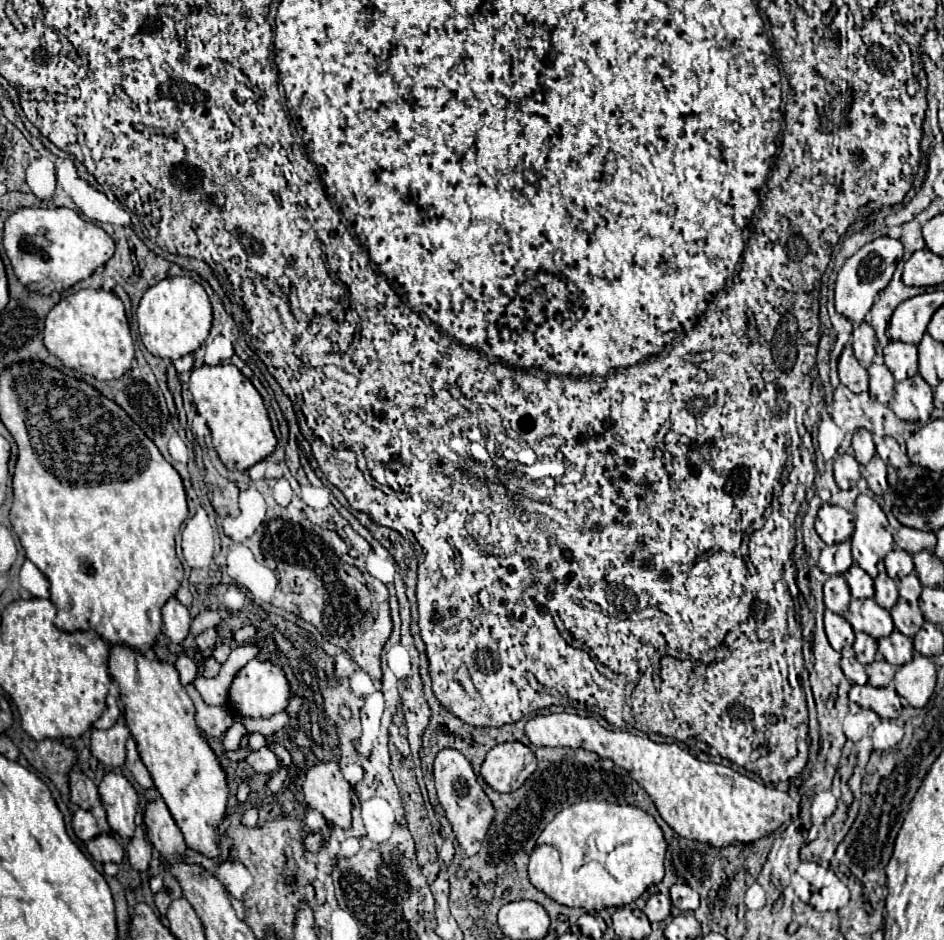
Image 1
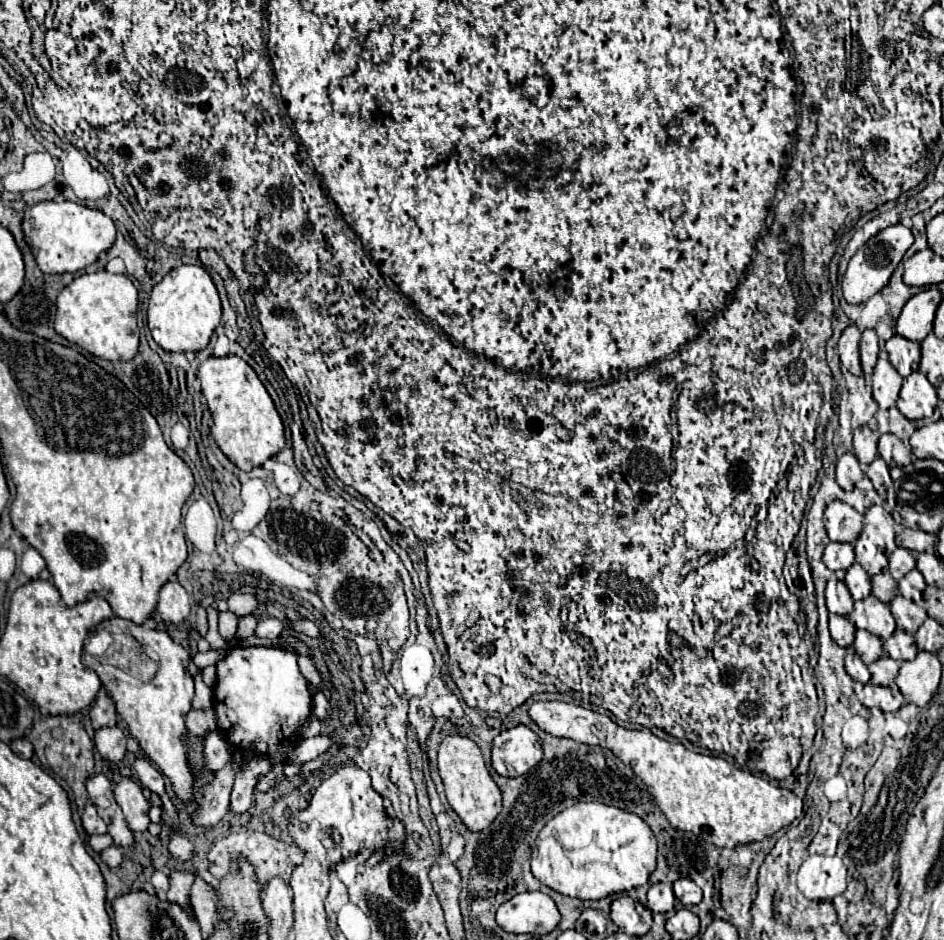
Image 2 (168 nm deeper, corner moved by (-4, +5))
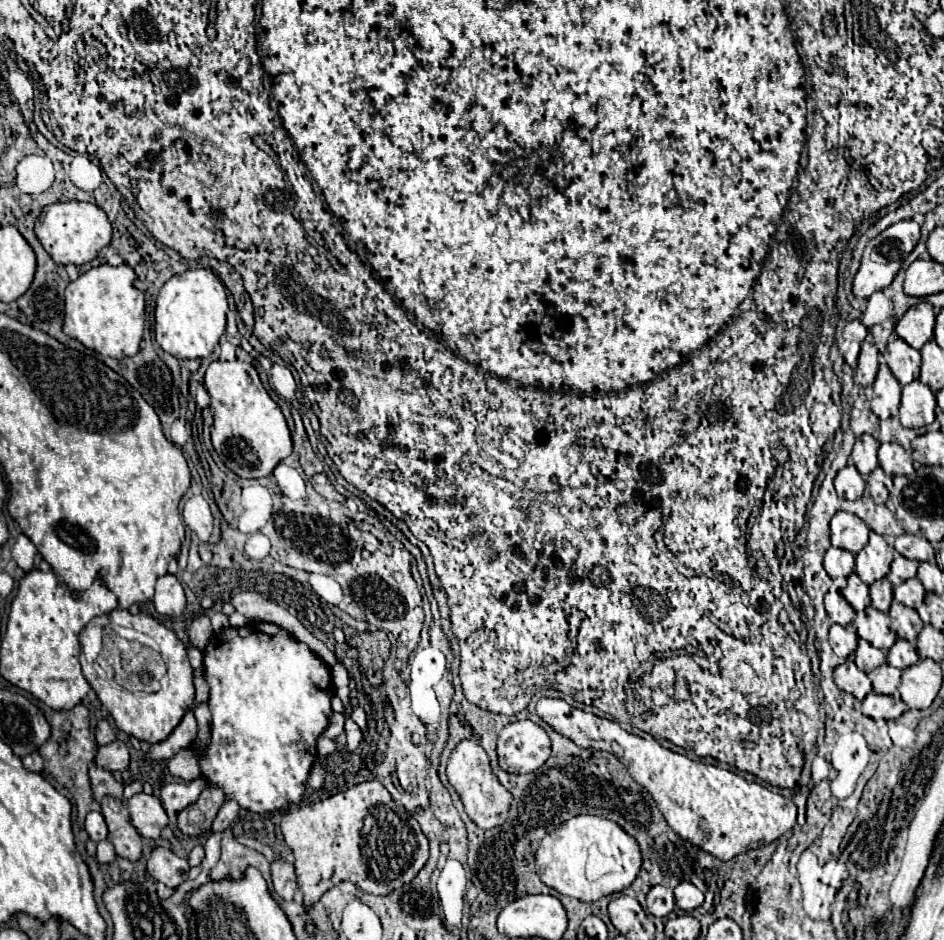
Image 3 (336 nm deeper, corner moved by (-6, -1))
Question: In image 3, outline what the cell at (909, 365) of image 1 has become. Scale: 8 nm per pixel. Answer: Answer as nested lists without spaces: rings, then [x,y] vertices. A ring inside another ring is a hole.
[[[892,338],[888,342],[888,368],[896,376],[896,380],[904,386],[910,384],[916,378],[916,372],[920,370],[920,352],[908,346],[900,338]]]

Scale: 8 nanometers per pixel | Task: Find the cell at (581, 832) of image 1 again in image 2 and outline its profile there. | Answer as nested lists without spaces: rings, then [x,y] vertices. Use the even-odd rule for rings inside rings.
[[[580,802],[576,806],[570,806],[566,808],[564,812],[556,814],[544,828],[542,832],[538,834],[536,838],[536,844],[534,844],[534,850],[532,850],[532,874],[542,882],[546,884],[548,888],[564,894],[564,896],[570,896],[570,898],[580,898],[580,900],[600,900],[600,898],[606,898],[610,894],[616,894],[616,892],[624,892],[624,890],[630,890],[630,888],[636,888],[636,886],[642,886],[648,882],[648,876],[652,874],[652,870],[656,868],[656,838],[652,834],[652,830],[648,828],[648,824],[638,818],[636,814],[630,814],[630,812],[624,812],[620,808],[614,808],[614,806],[606,806],[602,802]]]

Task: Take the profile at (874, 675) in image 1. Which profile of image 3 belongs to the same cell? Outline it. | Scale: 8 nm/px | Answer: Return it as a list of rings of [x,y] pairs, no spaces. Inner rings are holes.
[[[882,664],[878,668],[874,668],[868,678],[872,682],[872,688],[876,694],[896,694],[898,686],[900,686],[900,670],[890,666],[890,664]]]

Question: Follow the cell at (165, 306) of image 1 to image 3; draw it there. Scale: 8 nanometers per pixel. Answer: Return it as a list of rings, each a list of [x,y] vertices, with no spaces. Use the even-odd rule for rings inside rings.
[[[188,270],[172,276],[158,292],[156,298],[156,320],[154,334],[156,342],[164,352],[174,358],[196,358],[202,360],[212,354],[220,336],[226,330],[226,288],[212,270]]]

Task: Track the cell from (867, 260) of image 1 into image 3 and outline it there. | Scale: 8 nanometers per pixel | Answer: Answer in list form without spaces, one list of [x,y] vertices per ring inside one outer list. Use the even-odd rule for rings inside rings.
[[[902,220],[898,224],[892,224],[890,228],[880,232],[876,238],[872,238],[868,242],[868,246],[864,248],[860,268],[858,268],[856,276],[854,276],[854,286],[852,286],[854,296],[856,298],[870,298],[874,292],[884,290],[886,286],[890,286],[896,272],[900,270],[902,262],[914,250],[918,240],[920,240],[920,226],[914,220]]]

